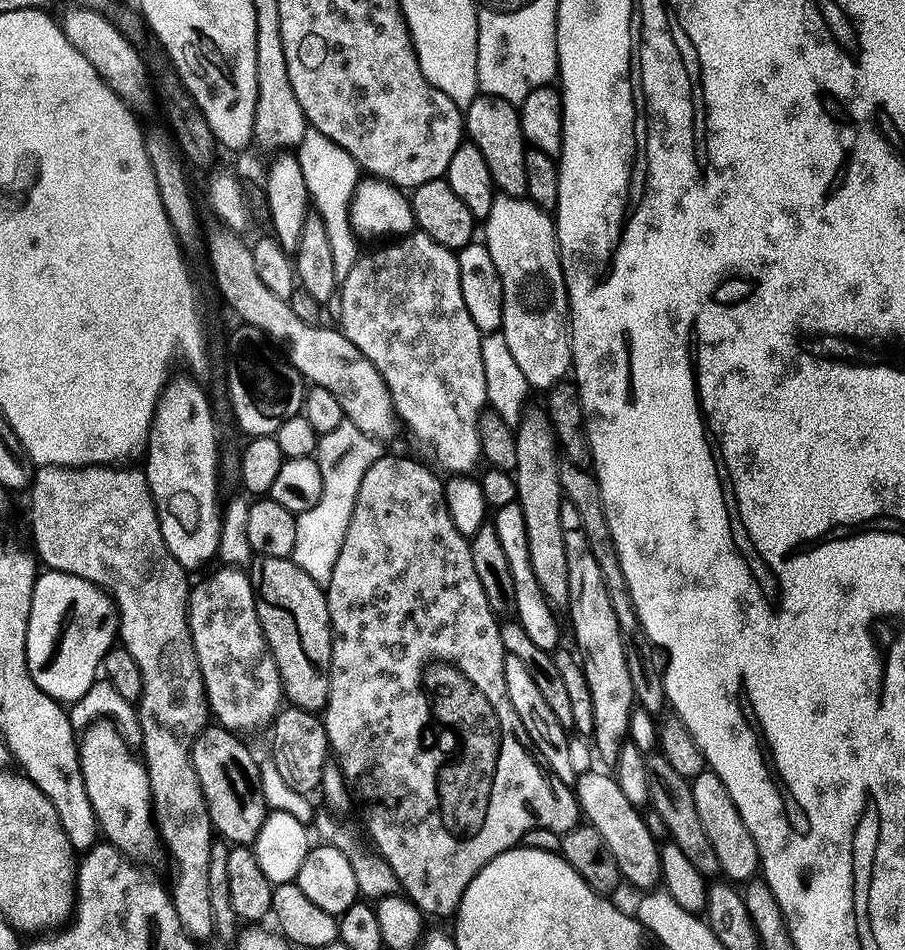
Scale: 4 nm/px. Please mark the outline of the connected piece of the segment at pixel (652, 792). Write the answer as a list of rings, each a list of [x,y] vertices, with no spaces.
[[[652,754],[647,757],[648,761],[648,798],[650,808],[656,811],[658,819],[664,823],[664,828],[669,832],[671,843],[678,846],[678,850],[682,850],[682,854],[686,854],[686,858],[690,858],[690,862],[697,868],[705,878],[712,878],[720,872],[720,863],[718,862],[718,854],[714,854],[714,846],[710,846],[710,838],[706,838],[706,830],[702,830],[702,822],[698,819],[698,810],[694,807],[694,796],[692,794],[692,786],[690,781],[682,774],[677,774],[670,767],[670,762],[666,762],[666,758],[659,754]]]

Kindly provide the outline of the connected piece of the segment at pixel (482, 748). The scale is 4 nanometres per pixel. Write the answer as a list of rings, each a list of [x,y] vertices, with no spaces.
[[[381,454],[378,462],[374,462],[374,466],[370,466],[370,470],[366,470],[362,476],[354,514],[342,542],[342,551],[338,553],[338,562],[334,562],[334,574],[330,574],[326,595],[332,623],[332,657],[330,694],[328,705],[322,710],[322,719],[331,755],[343,772],[355,799],[356,796],[360,799],[364,828],[369,838],[376,843],[375,851],[389,863],[394,876],[398,878],[403,895],[429,917],[451,917],[459,909],[460,900],[470,882],[494,857],[517,847],[524,835],[535,828],[554,830],[561,834],[571,832],[581,823],[582,813],[575,791],[550,770],[545,760],[540,759],[526,726],[522,726],[522,718],[518,718],[518,710],[514,710],[510,702],[510,694],[506,694],[506,653],[500,637],[501,621],[497,613],[492,611],[490,602],[486,602],[486,590],[482,590],[482,582],[478,582],[474,558],[470,558],[469,537],[463,536],[454,526],[446,510],[444,480],[436,477],[426,465],[408,456]]]

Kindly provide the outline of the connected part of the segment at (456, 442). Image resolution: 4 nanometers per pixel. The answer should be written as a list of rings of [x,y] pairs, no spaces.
[[[419,230],[412,232],[411,235],[405,235],[395,242],[388,243],[392,244],[378,249],[377,252],[365,251],[354,262],[354,266],[350,266],[350,274],[346,274],[346,278],[339,281],[340,321],[338,321],[338,327],[346,338],[350,338],[350,342],[354,342],[354,346],[358,346],[358,350],[362,350],[362,354],[366,354],[366,358],[370,358],[370,362],[374,362],[374,366],[382,374],[388,391],[392,393],[392,403],[396,406],[399,423],[403,427],[405,424],[422,443],[430,446],[431,450],[436,454],[437,462],[445,468],[445,473],[471,473],[473,471],[472,467],[478,462],[481,463],[482,460],[478,422],[485,411],[488,400],[486,375],[482,366],[482,346],[480,345],[482,333],[478,326],[474,324],[474,319],[470,318],[470,311],[466,308],[465,299],[462,298],[461,283],[459,282],[460,261],[453,249],[434,242],[434,238],[430,238],[426,233]]]

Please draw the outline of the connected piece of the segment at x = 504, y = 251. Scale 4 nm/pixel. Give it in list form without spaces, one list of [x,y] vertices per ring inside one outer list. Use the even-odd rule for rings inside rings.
[[[497,195],[490,206],[490,214],[482,222],[483,243],[487,245],[501,278],[504,309],[501,329],[510,346],[511,356],[518,362],[523,377],[532,390],[549,390],[569,375],[572,366],[572,333],[568,288],[560,265],[560,247],[556,244],[556,225],[545,209],[522,196]]]

